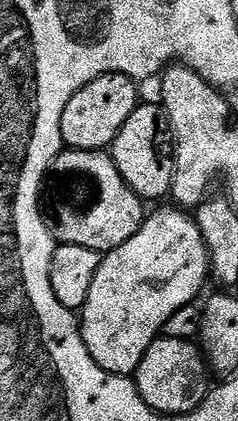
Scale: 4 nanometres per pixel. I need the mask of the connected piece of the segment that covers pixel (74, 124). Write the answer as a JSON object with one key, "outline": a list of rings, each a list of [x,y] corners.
{"outline":[[[106,74],[81,88],[65,104],[65,112],[61,112],[61,136],[63,145],[68,150],[101,150],[106,151],[115,143],[115,138],[121,132],[125,120],[133,116],[136,106],[140,105],[139,90],[136,79],[125,76],[124,74]]]}

